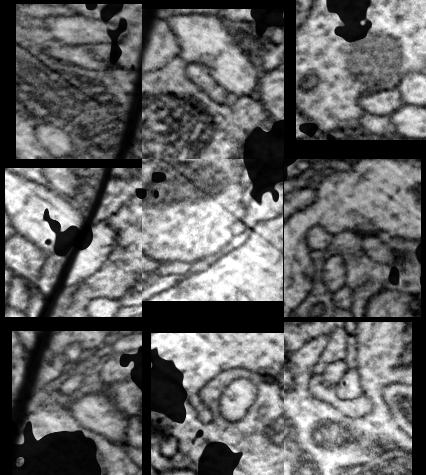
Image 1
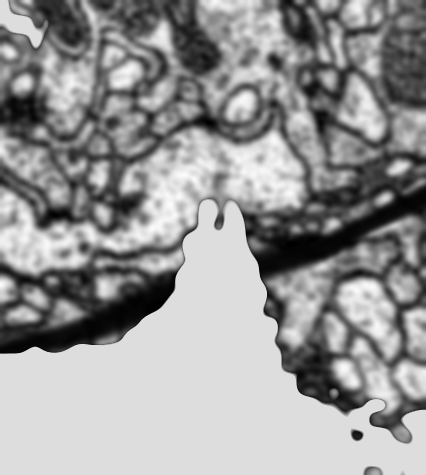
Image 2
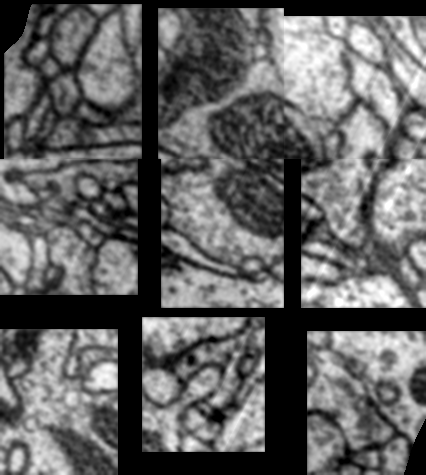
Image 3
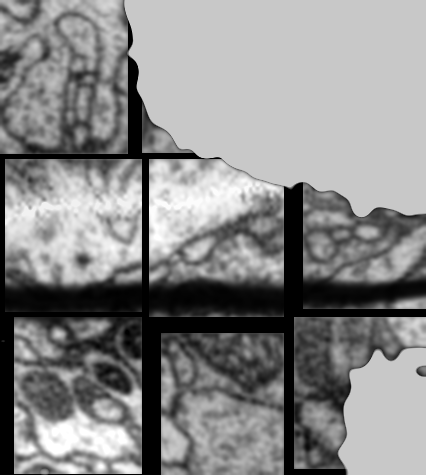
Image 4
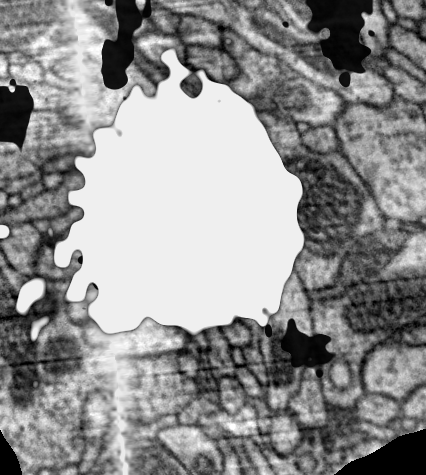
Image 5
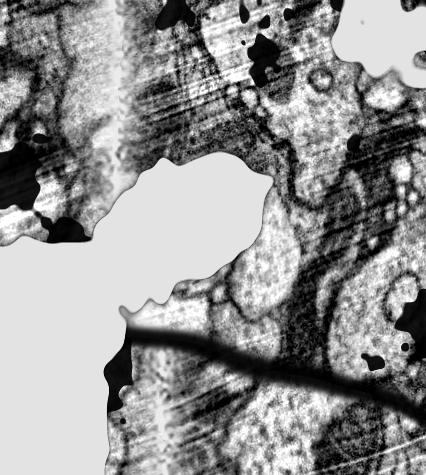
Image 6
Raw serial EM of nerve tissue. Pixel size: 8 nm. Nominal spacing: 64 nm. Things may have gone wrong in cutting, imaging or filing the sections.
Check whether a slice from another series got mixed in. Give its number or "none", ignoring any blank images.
6

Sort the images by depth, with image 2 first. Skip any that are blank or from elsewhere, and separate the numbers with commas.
2, 1, 3, 4, 5

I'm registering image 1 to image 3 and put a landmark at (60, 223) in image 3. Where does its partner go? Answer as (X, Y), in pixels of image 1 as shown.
(105, 355)

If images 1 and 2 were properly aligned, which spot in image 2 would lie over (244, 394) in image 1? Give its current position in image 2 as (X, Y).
(232, 108)

